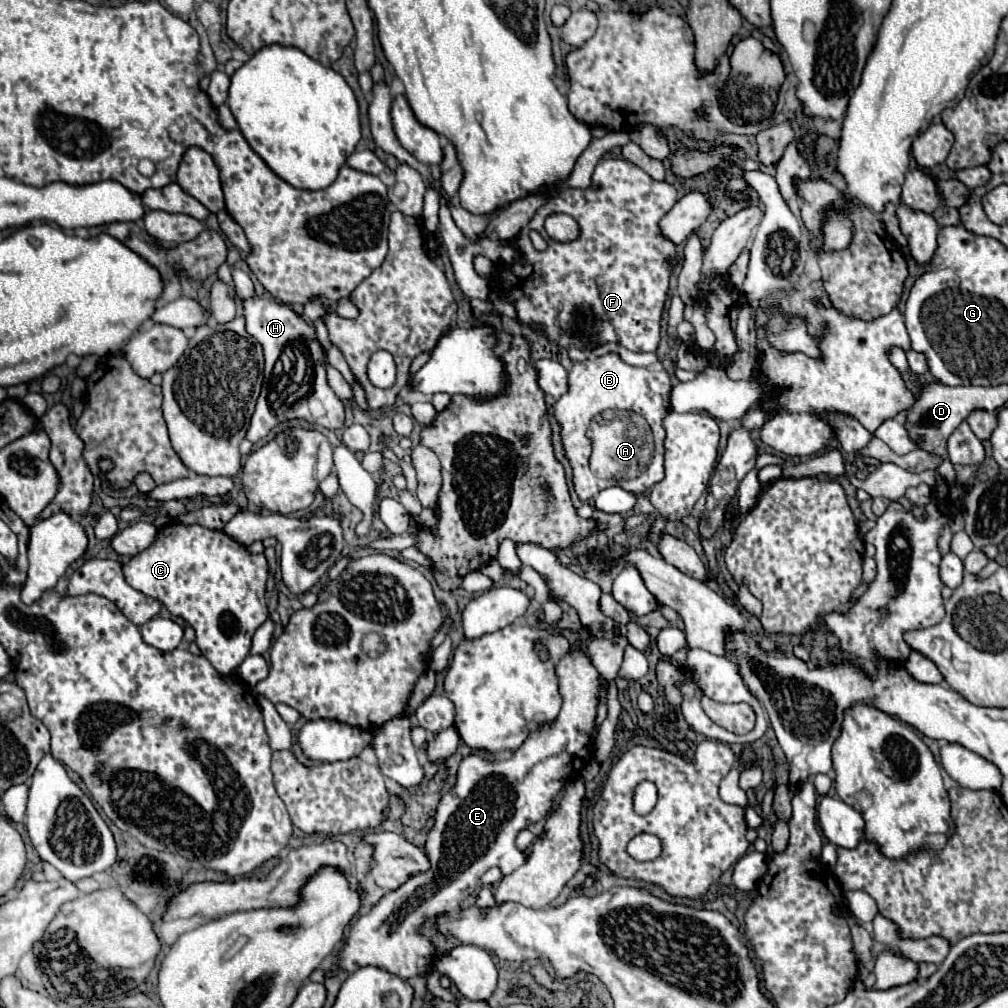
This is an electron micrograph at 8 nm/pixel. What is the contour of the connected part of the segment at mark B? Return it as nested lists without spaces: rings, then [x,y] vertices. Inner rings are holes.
[[[609,352],[605,356],[599,356],[595,360],[585,360],[573,364],[573,370],[569,372],[569,392],[557,400],[555,406],[555,418],[561,424],[561,434],[563,434],[563,446],[567,452],[567,458],[571,460],[573,466],[573,484],[575,492],[579,498],[585,502],[599,494],[603,488],[609,486],[623,486],[635,494],[645,492],[647,488],[653,488],[657,482],[663,480],[663,442],[665,442],[665,428],[663,428],[663,418],[669,414],[671,404],[671,374],[667,370],[649,370],[649,368],[637,368],[629,366],[621,360],[619,354]],[[603,410],[631,410],[647,420],[651,426],[653,438],[655,438],[655,454],[651,464],[647,466],[645,472],[641,472],[633,480],[603,480],[597,478],[591,468],[589,468],[589,458],[593,450],[593,442],[587,436],[589,422],[593,416],[601,414]]]

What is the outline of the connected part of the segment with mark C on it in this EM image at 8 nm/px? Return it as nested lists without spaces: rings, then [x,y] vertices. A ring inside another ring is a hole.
[[[173,522],[157,532],[155,542],[135,554],[125,566],[125,580],[149,598],[159,600],[197,632],[201,654],[221,674],[233,672],[249,654],[251,636],[269,618],[265,584],[269,564],[265,554],[251,554],[223,530]]]

